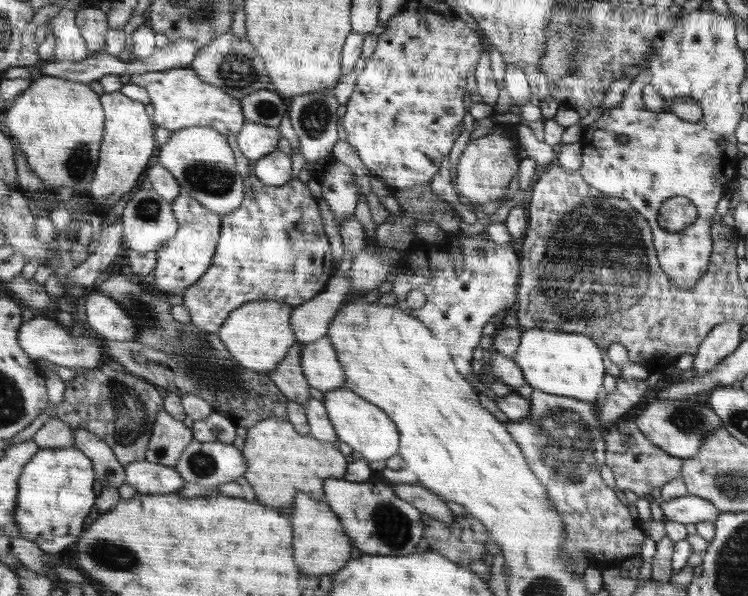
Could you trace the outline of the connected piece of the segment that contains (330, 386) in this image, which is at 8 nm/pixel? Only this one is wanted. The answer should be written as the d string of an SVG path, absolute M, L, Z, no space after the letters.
M326 335L314 342L302 343L301 355L303 373L312 388L326 393L344 387L345 370L337 349Z

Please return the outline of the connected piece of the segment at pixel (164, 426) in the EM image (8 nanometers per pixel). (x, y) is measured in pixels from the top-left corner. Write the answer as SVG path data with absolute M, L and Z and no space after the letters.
M162 409L154 427L147 459L162 466L174 467L192 439L192 430Z

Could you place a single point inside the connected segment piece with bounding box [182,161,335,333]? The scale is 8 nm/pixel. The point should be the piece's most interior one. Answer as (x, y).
(274, 247)

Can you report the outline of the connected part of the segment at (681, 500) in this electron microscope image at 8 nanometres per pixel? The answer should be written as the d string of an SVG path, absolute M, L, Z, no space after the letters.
M687 493L684 496L662 502L658 500L662 508L664 520L679 522L682 524L696 524L703 520L716 522L720 511L716 509L712 501L704 500L701 496Z

